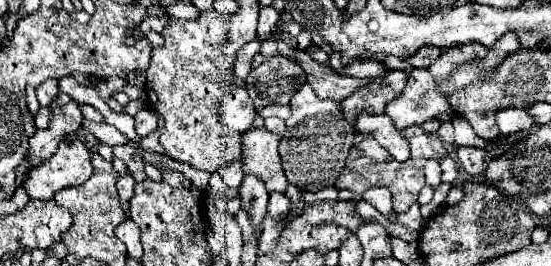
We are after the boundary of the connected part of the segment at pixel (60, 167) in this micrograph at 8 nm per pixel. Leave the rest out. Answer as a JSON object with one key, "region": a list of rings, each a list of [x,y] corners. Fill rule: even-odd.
{"region":[[[71,133],[59,143],[49,161],[29,173],[23,187],[31,199],[51,199],[59,189],[85,183],[91,173],[91,155],[79,137]]]}

